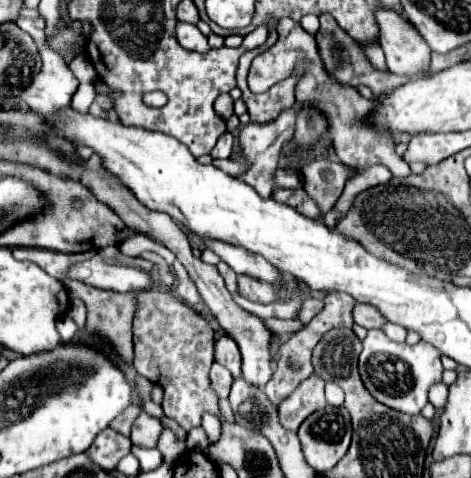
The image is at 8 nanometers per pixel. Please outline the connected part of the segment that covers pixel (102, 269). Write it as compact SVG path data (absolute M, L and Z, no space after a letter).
M112 246L99 249L97 255L88 261L74 264L67 277L92 287L102 287L118 293L150 289L152 277L146 271L115 263L114 257L118 252L119 248Z

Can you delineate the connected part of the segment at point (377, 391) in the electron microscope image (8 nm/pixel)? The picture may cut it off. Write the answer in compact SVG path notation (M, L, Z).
M370 329L362 341L364 349L360 353L360 377L370 395L382 405L396 409L400 413L418 415L428 405L428 389L436 383L442 383L442 355L430 343L396 343L390 341L382 329Z

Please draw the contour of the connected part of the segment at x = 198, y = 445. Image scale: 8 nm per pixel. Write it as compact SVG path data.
M196 427L188 433L188 439L186 439L186 445L190 451L206 451L210 447L210 441L208 441L208 435L202 427Z

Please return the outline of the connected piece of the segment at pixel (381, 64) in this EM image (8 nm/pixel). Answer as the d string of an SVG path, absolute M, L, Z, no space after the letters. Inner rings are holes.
M368 45L366 47L366 57L370 57L368 61L378 69L378 71L388 71L386 67L386 61L384 61L384 53L378 45Z

